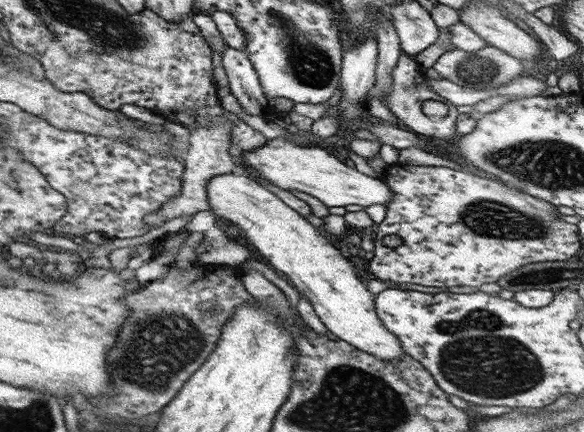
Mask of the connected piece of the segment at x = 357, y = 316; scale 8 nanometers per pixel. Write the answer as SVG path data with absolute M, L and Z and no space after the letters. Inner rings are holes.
M243 173L210 177L205 195L209 211L217 219L225 219L239 227L272 269L284 273L297 293L311 303L321 323L337 339L381 361L397 363L397 359L401 359L404 351L397 336L381 326L375 314L374 295L367 290L348 256L344 256L328 236L322 236L303 216L285 205L281 197L271 194Z

